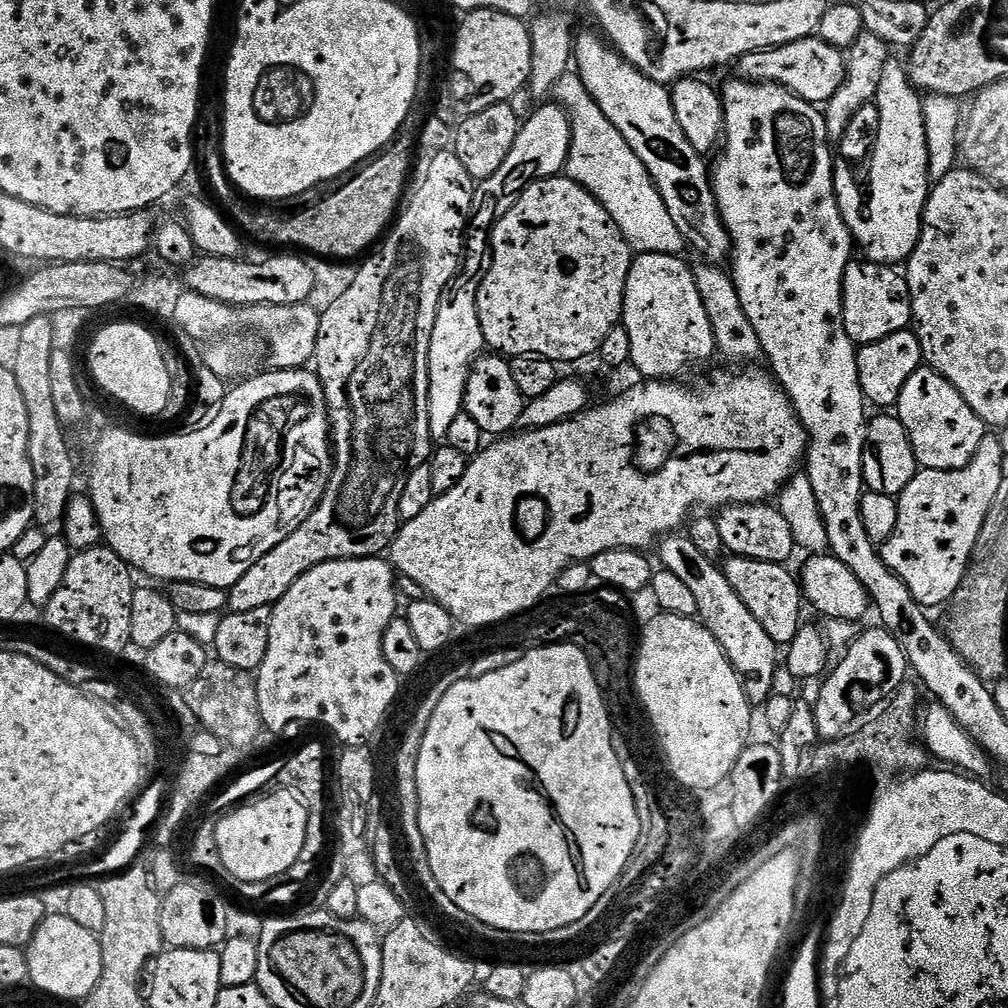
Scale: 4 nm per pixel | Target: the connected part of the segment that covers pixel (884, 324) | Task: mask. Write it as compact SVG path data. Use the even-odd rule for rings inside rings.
M853 258L846 266L842 282L842 310L846 334L857 346L905 331L912 323L912 299L907 275L891 264L875 264L867 258Z

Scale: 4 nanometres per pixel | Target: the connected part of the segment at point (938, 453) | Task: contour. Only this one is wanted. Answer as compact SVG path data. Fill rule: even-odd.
M927 366L920 367L910 382L902 386L894 412L914 446L916 462L921 469L949 472L965 468L986 435L986 425L980 421L978 414L974 414L974 410L970 410L970 406L966 406L962 394L958 394L958 390L954 390L942 374Z

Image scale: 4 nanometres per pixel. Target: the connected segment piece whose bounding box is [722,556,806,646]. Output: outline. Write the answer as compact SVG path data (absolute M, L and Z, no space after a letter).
M732 556L722 564L722 571L726 574L730 586L734 586L734 594L738 594L742 602L746 602L750 614L758 618L762 630L766 630L766 634L770 634L770 638L774 638L778 646L787 646L794 642L802 627L800 607L805 607L806 604L800 590L800 581L794 575L793 569L792 572L790 569L791 567L783 564L758 562L745 556Z

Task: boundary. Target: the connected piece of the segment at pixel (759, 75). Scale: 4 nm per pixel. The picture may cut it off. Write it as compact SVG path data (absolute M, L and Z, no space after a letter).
M815 34L780 48L748 53L739 59L738 67L741 80L750 80L754 84L780 84L783 88L789 88L796 96L801 96L806 102L824 106L842 86L846 56L841 49L830 46Z

